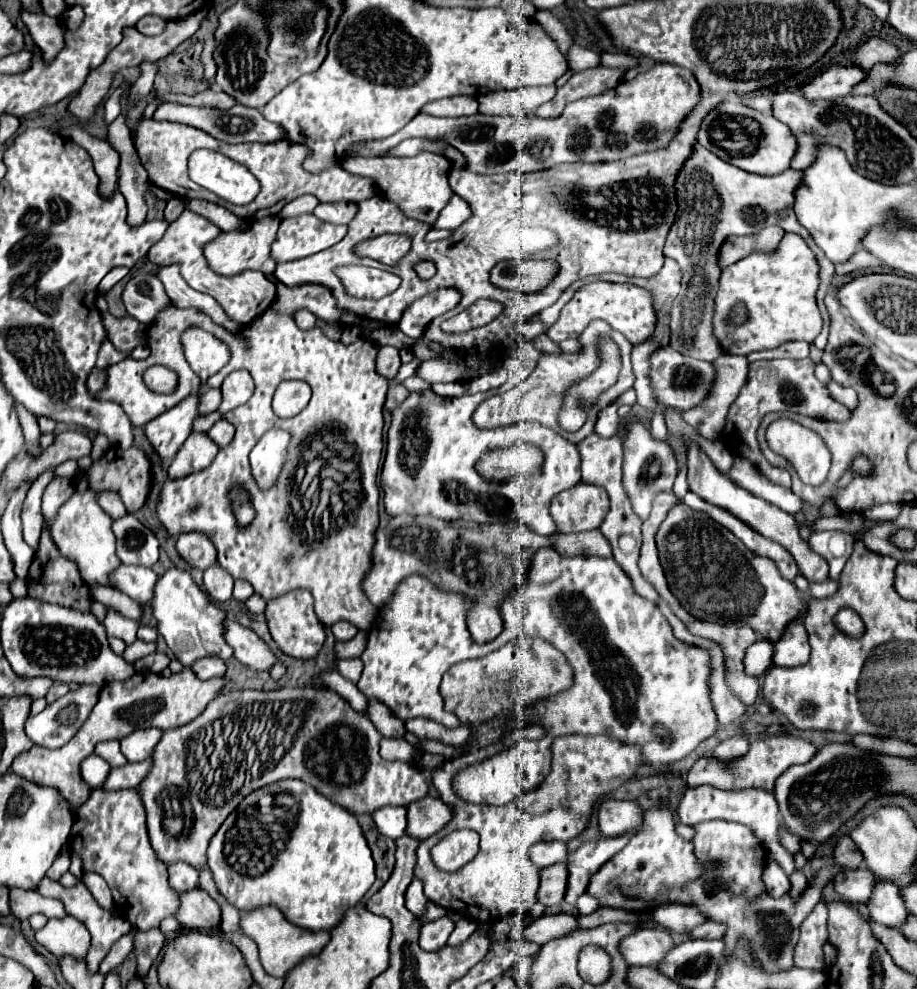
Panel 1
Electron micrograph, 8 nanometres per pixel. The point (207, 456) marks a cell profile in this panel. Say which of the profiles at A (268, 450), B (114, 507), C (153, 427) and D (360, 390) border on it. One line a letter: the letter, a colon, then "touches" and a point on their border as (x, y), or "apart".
A: apart
B: apart
C: touches (177, 451)
D: touches (198, 470)

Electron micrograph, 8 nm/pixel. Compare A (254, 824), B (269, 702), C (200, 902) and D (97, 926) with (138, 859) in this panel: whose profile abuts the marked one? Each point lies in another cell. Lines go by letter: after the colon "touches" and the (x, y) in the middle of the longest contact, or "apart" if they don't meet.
A: apart
B: touches (147, 829)
C: touches (178, 904)
D: touches (124, 919)

